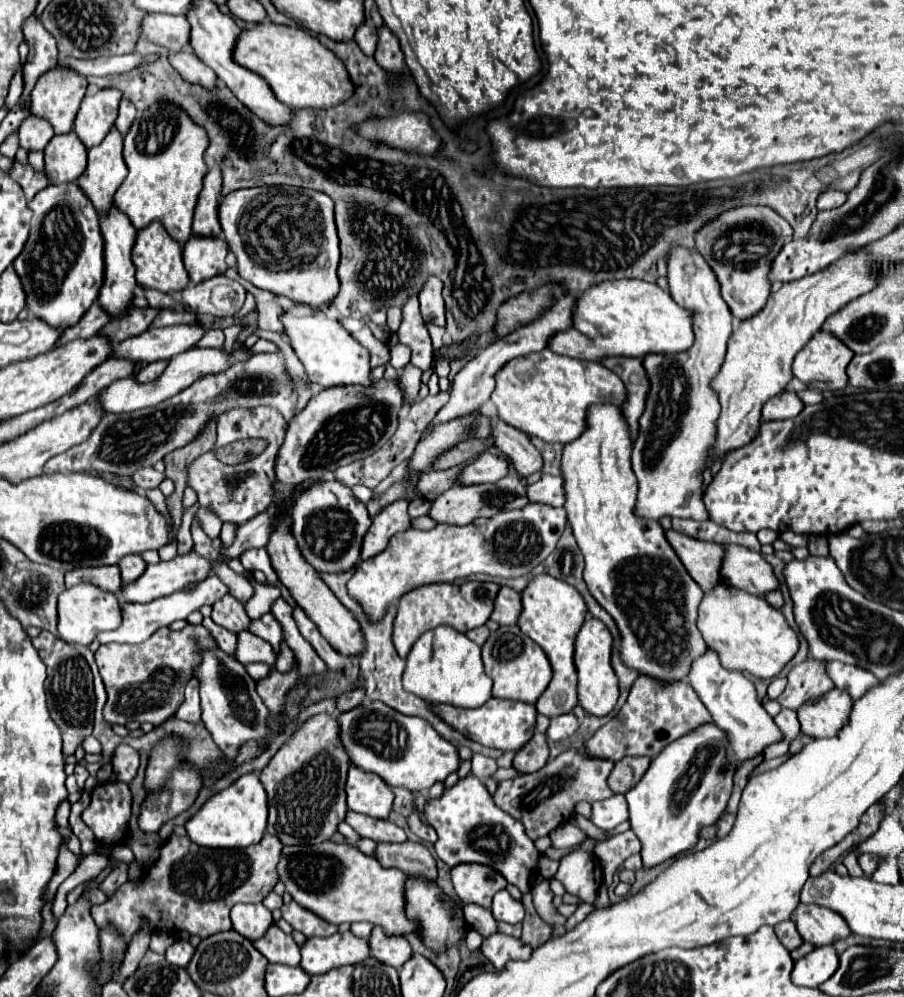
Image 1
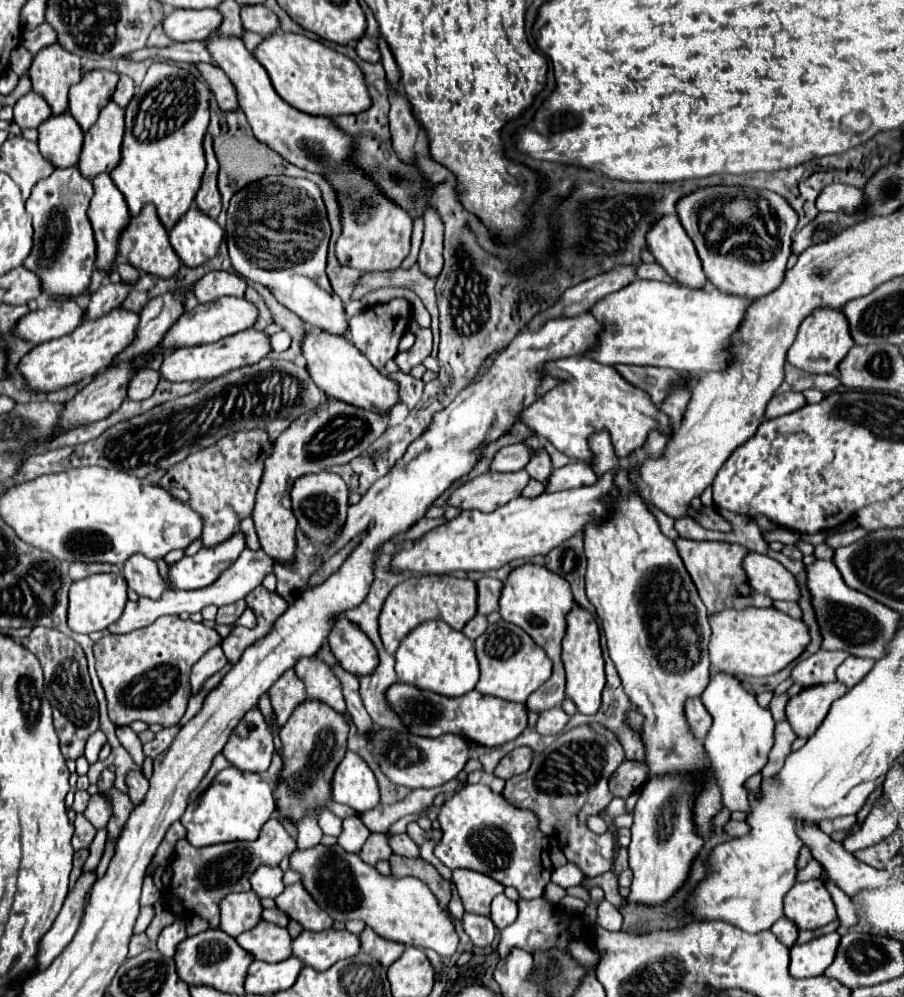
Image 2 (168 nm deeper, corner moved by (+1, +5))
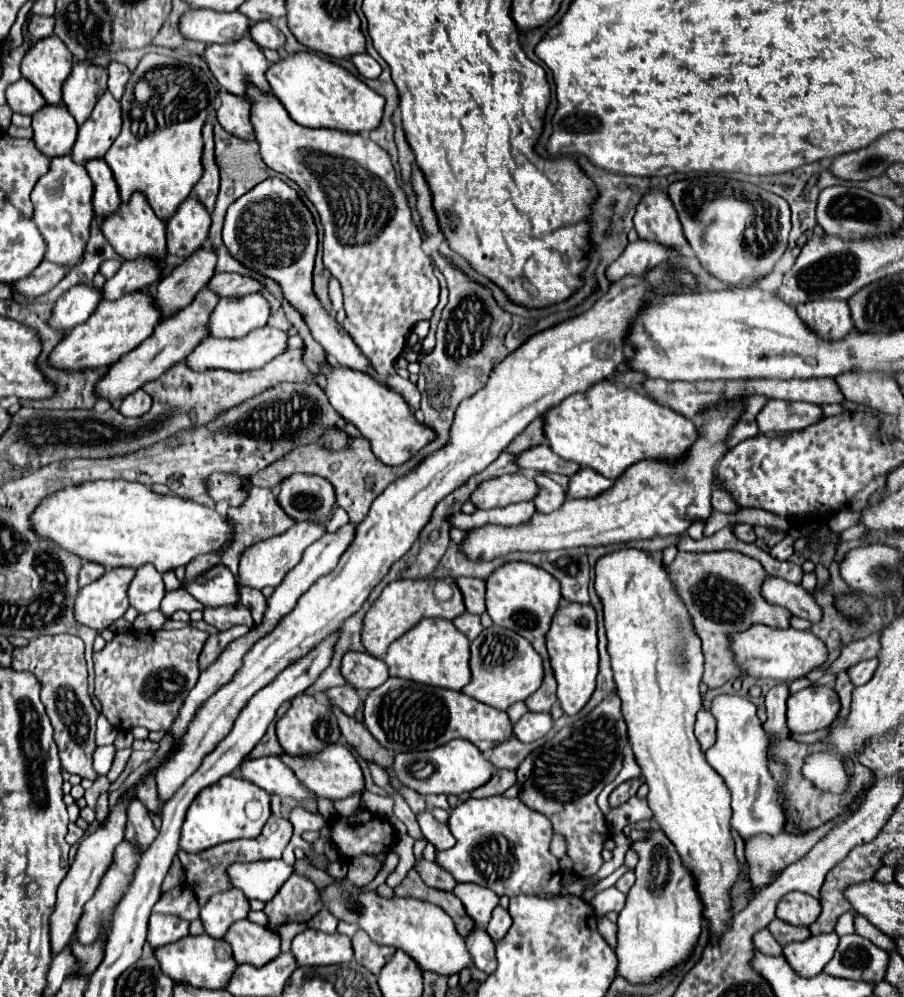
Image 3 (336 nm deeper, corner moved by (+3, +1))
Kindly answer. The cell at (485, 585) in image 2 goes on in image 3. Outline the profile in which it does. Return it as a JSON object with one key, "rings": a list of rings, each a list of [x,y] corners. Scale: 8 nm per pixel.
{"rings":[[[460,577],[456,579],[468,613],[482,615],[486,611],[486,583],[482,579],[472,579],[472,577]]]}

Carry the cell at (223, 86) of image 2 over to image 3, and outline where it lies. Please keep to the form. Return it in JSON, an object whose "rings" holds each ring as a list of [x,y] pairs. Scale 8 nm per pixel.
{"rings":[[[220,91],[220,109],[218,121],[220,125],[242,139],[252,139],[252,123],[250,123],[250,103],[244,97],[236,97],[228,91]]]}

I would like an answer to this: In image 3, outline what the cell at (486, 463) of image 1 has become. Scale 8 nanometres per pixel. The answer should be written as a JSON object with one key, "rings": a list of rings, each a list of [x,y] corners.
{"rings":[[[544,443],[544,445],[536,445],[524,453],[520,453],[516,457],[516,465],[524,475],[534,475],[534,473],[560,473],[560,475],[574,475],[580,465],[566,461],[562,457],[556,457],[556,453],[552,453],[552,449]]]}

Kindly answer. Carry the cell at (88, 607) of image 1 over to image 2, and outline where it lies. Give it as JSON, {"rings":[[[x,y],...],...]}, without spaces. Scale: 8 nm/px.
{"rings":[[[102,573],[90,575],[86,579],[74,581],[70,587],[70,605],[68,605],[68,625],[76,633],[104,631],[108,625],[118,621],[124,605],[128,603],[128,585],[124,573]]]}

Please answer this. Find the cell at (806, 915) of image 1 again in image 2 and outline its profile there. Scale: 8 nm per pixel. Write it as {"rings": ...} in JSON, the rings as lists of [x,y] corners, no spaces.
{"rings":[[[808,881],[808,883],[796,883],[784,897],[784,915],[798,925],[798,929],[818,929],[830,921],[836,919],[836,907],[832,903],[830,893],[824,887],[824,881]]]}

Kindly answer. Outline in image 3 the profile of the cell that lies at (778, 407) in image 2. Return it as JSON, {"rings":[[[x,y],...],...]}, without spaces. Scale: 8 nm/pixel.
{"rings":[[[768,401],[756,417],[760,433],[766,431],[794,431],[812,425],[822,417],[822,409],[804,401]]]}

